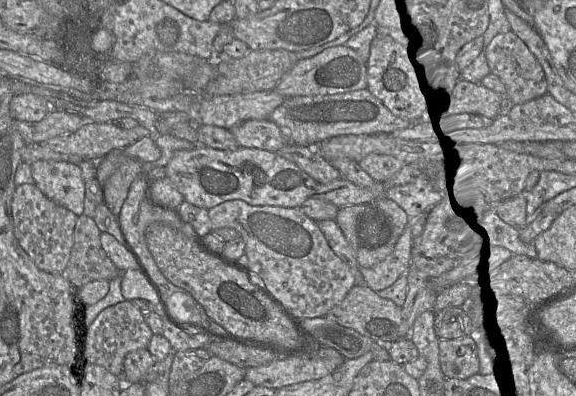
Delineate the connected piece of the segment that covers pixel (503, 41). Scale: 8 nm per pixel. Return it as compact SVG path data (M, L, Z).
M511 30L497 34L486 49L490 73L500 78L506 87L505 98L514 105L528 102L548 93L544 70L527 45Z

